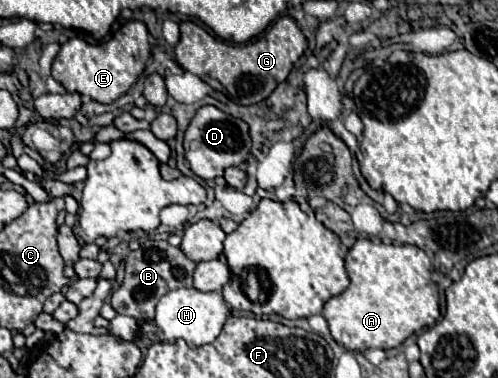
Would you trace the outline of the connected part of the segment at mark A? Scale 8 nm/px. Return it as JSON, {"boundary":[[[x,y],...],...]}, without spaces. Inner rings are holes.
{"boundary":[[[361,238],[353,244],[353,248],[345,256],[345,270],[349,274],[349,288],[339,296],[333,296],[323,306],[323,318],[329,322],[331,336],[345,346],[347,350],[365,352],[369,348],[397,348],[403,344],[411,334],[421,328],[433,326],[439,320],[439,292],[437,284],[431,282],[431,260],[429,256],[415,246],[403,244],[383,244],[379,240]]]}

